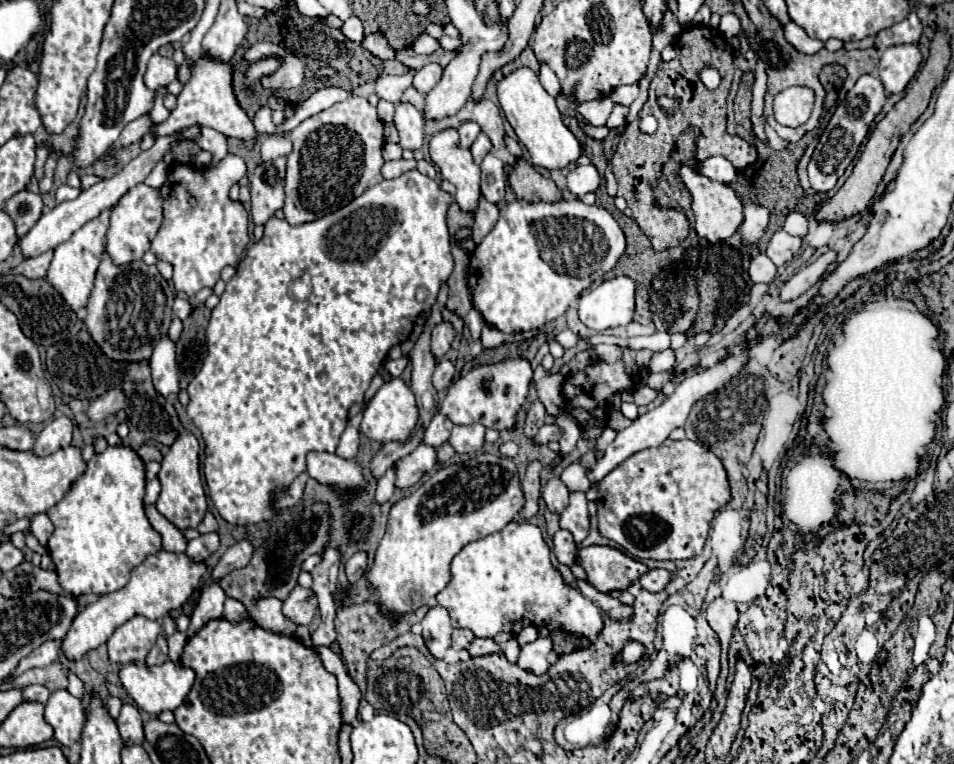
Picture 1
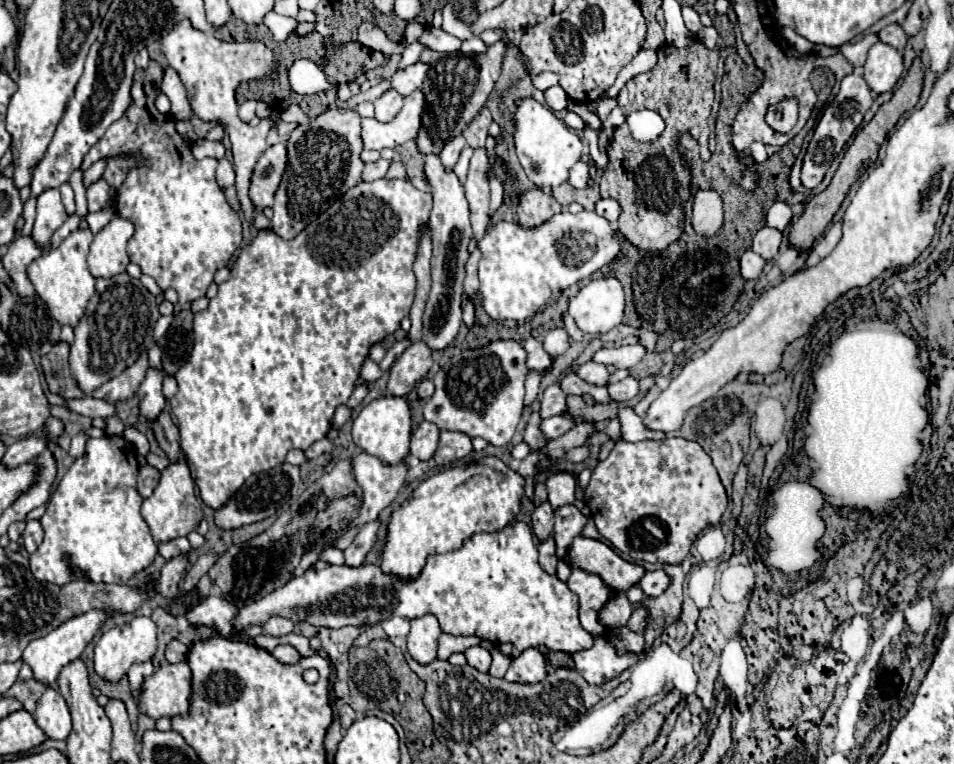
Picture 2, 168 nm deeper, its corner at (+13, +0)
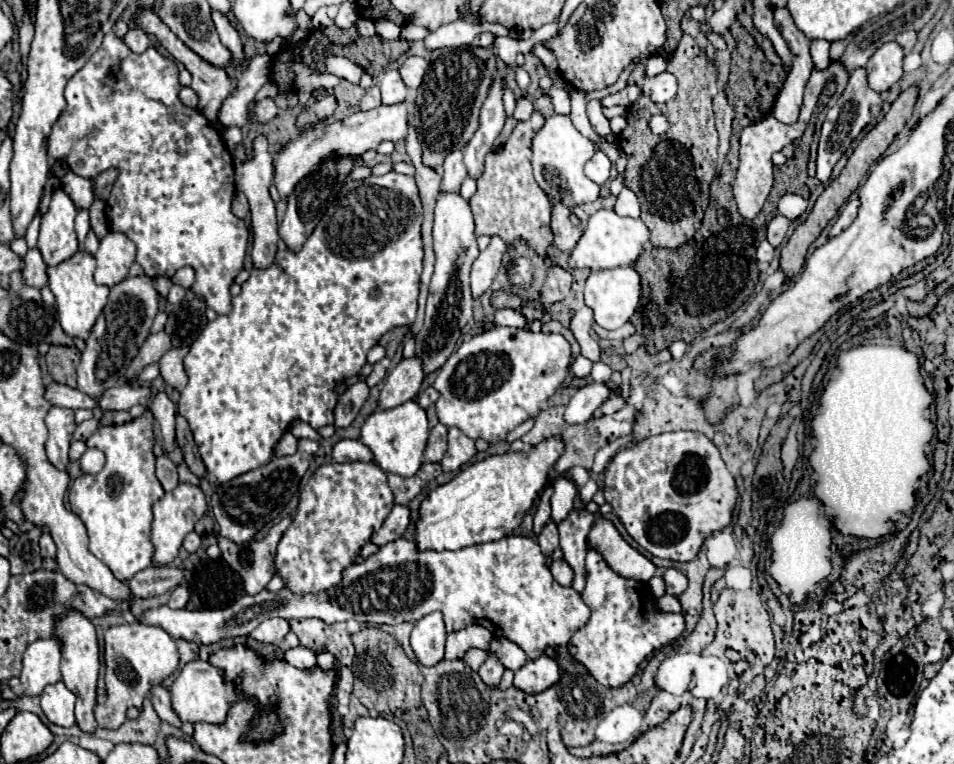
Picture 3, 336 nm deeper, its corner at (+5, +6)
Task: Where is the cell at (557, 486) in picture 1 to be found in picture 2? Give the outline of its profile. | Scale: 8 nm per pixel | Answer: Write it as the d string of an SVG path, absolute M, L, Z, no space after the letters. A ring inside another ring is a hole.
M546 501L532 513L532 531L540 541L544 541L552 535L552 527L554 527L554 511Z

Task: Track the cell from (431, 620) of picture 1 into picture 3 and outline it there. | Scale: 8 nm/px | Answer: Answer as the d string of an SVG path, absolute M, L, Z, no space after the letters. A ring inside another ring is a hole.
M440 611L428 613L426 617L414 623L410 645L422 665L432 667L444 659L446 635L448 633L444 629L444 619Z

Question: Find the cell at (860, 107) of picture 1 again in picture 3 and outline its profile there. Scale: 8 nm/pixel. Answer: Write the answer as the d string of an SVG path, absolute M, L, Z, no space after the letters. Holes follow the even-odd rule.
M854 69L850 75L850 81L846 85L846 91L838 99L838 103L828 111L821 129L818 143L818 159L816 159L816 179L826 183L830 179L832 167L838 163L838 159L844 155L844 151L850 147L850 143L858 137L858 133L872 121L882 109L882 99L876 91L870 89L866 79L866 69Z

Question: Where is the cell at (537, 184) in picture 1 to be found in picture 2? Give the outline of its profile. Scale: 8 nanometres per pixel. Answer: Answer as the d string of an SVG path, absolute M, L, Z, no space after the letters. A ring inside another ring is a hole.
M540 189L522 193L516 205L516 215L522 227L540 227L540 223L546 223L556 213L560 213L558 201Z

